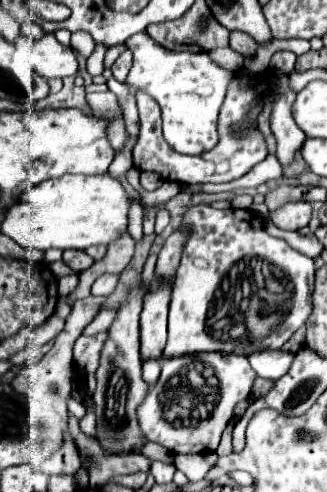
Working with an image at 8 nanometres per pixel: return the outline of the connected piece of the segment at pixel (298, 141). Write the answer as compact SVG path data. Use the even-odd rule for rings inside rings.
M278 74L272 80L272 88L276 92L280 92L280 100L274 104L272 116L270 116L272 132L278 142L276 158L280 160L282 166L290 166L294 162L296 152L304 144L306 134L296 126L296 122L292 118L292 104L296 100L296 94L288 88L288 78L284 74Z

